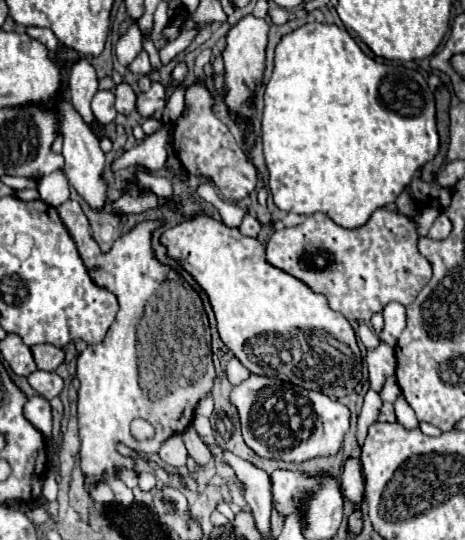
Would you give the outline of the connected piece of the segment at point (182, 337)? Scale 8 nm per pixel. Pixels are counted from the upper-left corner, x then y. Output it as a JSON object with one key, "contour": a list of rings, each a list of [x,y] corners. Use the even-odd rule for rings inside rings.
{"contour":[[[68,200],[58,208],[58,214],[68,228],[72,240],[78,246],[78,252],[88,268],[90,278],[118,296],[120,312],[110,326],[104,342],[88,346],[76,362],[76,380],[78,380],[78,434],[80,434],[80,468],[84,474],[84,488],[90,492],[96,484],[104,480],[106,474],[116,474],[122,468],[136,468],[136,456],[158,454],[160,446],[174,434],[184,432],[192,424],[194,410],[202,398],[212,390],[216,370],[212,364],[210,350],[210,326],[204,312],[200,296],[188,286],[174,270],[162,266],[150,248],[152,230],[158,222],[142,222],[132,228],[128,234],[120,236],[110,254],[102,254],[98,244],[92,238],[90,222],[82,212],[82,206],[76,200]],[[134,418],[144,418],[156,426],[156,436],[150,442],[132,442],[130,422]],[[116,444],[128,446],[134,456],[122,456]]]}

